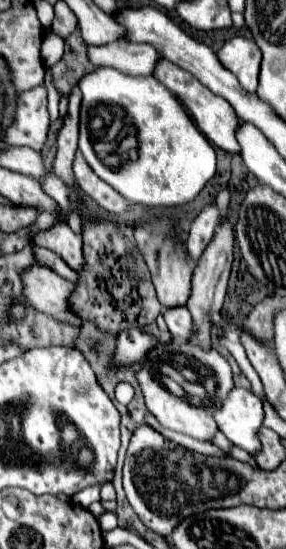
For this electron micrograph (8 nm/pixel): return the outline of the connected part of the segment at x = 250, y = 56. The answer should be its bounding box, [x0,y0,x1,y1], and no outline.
[218,36,260,92]

